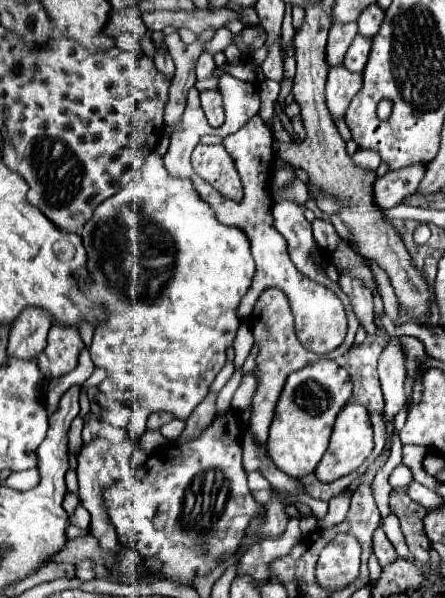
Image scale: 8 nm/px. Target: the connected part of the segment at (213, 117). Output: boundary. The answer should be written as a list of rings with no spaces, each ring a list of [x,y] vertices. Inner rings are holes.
[[[202,91],[200,101],[209,124],[214,128],[220,127],[225,120],[222,95],[218,91]]]

